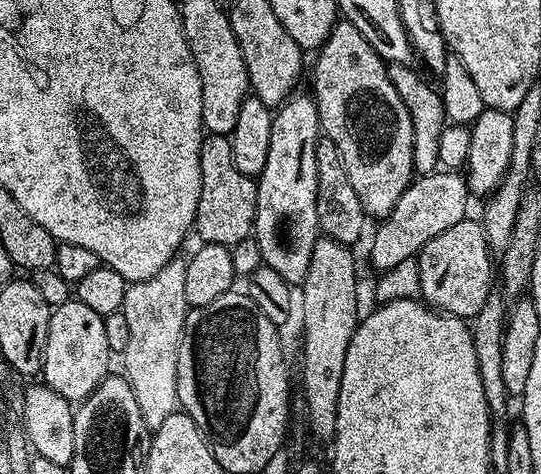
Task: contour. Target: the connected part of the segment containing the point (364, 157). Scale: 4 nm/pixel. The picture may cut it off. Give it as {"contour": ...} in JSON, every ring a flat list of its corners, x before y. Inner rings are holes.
{"contour":[[339,20,315,58,318,59,314,62,312,97,318,109,321,133,336,144,344,172,348,172,348,180,352,180,352,188,356,188,356,196,360,196,363,210,371,219,381,220,392,212,392,208,396,208,396,200,400,200,416,174,413,164,413,126,408,108,389,80,387,63,382,61,376,48,372,48,372,44,360,36,360,28,356,28,356,24]]}

